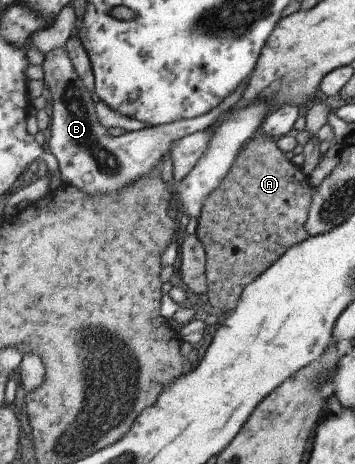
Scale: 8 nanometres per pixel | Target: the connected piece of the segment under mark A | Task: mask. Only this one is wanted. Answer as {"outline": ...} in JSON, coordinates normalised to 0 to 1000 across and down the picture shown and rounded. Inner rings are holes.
{"outline":[[[724,284],[685,317],[682,332],[651,362],[648,377],[614,405],[614,416],[580,440],[566,476],[544,487],[580,530],[580,655],[592,668],[625,672],[670,662],[676,636],[710,608],[820,530],[845,526],[870,511],[856,491],[882,425],[870,379],[856,375],[848,360],[811,345],[806,330],[780,310],[780,300]]]}

